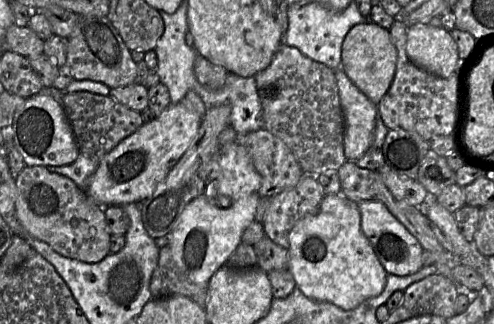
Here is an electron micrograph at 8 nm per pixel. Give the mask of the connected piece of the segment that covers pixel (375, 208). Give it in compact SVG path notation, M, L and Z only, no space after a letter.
M363 201L358 204L361 230L369 240L376 256L388 274L411 275L420 270L423 248L419 241L379 201Z

